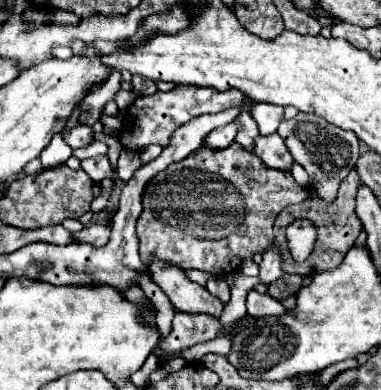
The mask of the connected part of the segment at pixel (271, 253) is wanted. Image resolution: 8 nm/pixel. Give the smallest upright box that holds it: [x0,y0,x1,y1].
[258,246,282,286]

